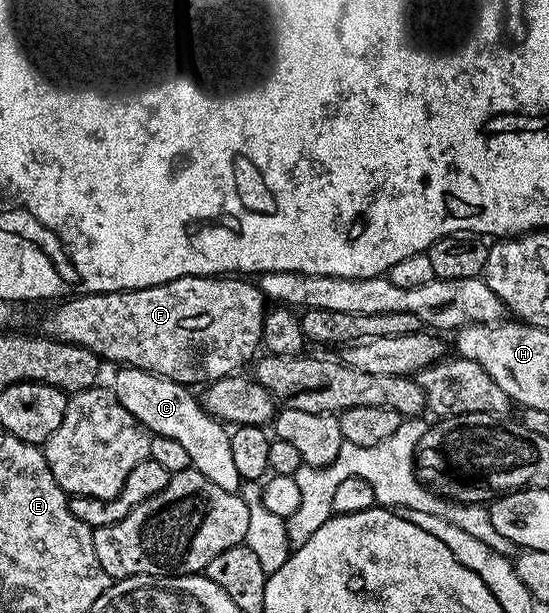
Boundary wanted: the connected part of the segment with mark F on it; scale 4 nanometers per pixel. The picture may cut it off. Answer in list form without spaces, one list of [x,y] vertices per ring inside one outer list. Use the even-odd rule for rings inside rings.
[[[199,276],[177,278],[143,290],[70,296],[55,306],[58,307],[42,322],[41,333],[45,337],[88,348],[107,363],[134,366],[194,388],[197,382],[209,384],[218,378],[231,377],[259,353],[268,299],[257,284],[245,277]]]

